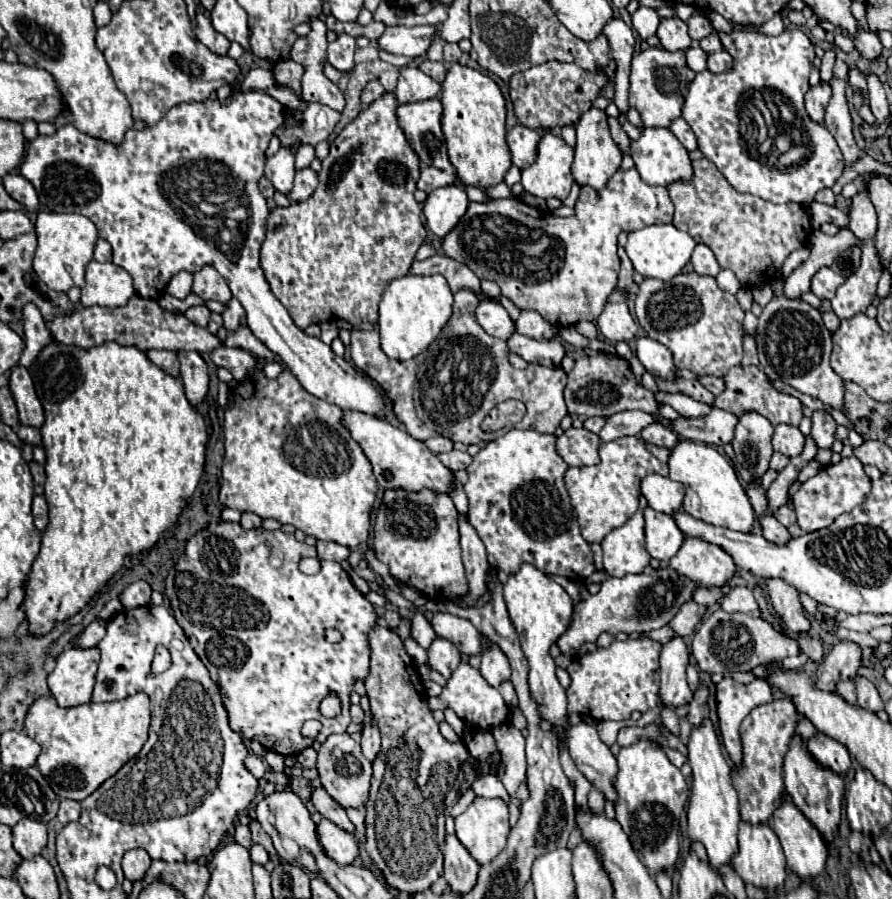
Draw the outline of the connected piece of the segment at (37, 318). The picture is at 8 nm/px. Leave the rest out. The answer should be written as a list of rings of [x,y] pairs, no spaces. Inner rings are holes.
[[[28,303],[24,307],[24,335],[26,335],[26,349],[22,353],[22,359],[20,359],[20,365],[24,367],[30,367],[36,359],[36,355],[42,351],[42,347],[46,347],[52,337],[50,337],[50,331],[46,329],[46,323],[38,311],[36,305]]]

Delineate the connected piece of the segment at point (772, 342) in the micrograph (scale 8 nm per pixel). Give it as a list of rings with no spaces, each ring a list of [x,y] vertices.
[[[776,279],[770,287],[774,297],[764,307],[756,331],[760,369],[770,379],[778,379],[800,393],[818,397],[832,409],[844,411],[844,379],[830,367],[832,337],[822,323],[820,311],[804,301],[790,301],[788,297],[782,297],[782,279]]]

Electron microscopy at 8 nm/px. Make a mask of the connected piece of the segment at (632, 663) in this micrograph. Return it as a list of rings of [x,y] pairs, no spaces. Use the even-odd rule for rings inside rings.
[[[628,639],[624,643],[614,641],[606,649],[596,649],[578,657],[570,667],[572,679],[568,687],[568,711],[580,715],[592,715],[596,721],[626,721],[632,711],[646,713],[660,703],[658,689],[658,657],[662,645],[652,639]]]

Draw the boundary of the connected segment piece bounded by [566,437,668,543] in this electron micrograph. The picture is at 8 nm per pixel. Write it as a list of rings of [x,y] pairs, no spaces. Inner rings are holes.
[[[618,437],[600,445],[600,465],[570,467],[566,471],[566,489],[576,511],[582,537],[588,543],[600,543],[612,529],[622,527],[638,509],[640,481],[648,473],[668,473],[668,463],[658,461],[640,437]]]

